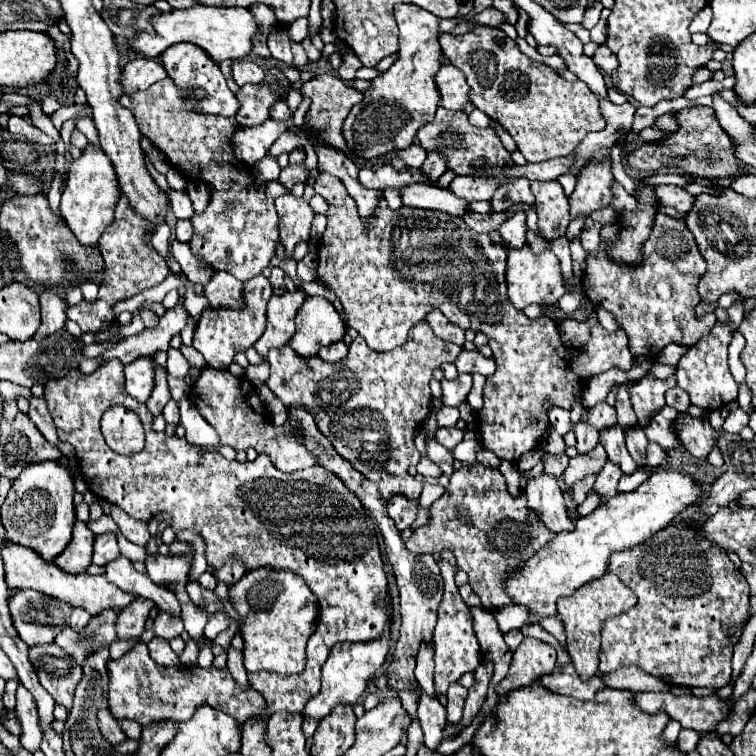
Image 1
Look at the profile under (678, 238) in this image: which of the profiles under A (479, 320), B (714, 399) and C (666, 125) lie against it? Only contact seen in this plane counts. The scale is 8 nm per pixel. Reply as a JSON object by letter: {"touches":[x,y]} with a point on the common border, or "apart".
{"A":{"touches":[627,343]},"B":{"touches":[709,332]},"C":"apart"}

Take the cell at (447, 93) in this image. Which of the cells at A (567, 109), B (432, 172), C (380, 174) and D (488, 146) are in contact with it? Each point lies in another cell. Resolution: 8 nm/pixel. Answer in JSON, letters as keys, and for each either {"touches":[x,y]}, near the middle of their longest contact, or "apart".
{"A":{"touches":[465,80]},"B":"apart","C":"apart","D":{"touches":[450,109]}}

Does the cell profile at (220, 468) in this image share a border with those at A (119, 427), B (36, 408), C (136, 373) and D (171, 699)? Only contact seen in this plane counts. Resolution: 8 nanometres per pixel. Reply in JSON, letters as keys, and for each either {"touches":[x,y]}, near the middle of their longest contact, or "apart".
{"A":{"touches":[138,418]},"B":{"touches":[52,418]},"C":{"touches":[126,391]},"D":{"touches":[261,695]}}

